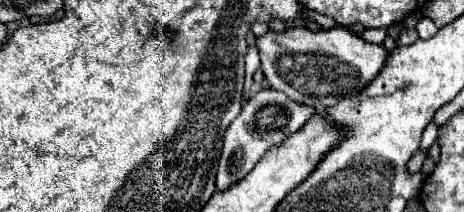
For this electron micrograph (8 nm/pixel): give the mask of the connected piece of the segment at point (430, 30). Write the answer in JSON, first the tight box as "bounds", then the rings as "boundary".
{"bounds":[417,17,437,39],"boundary":[[[423,17],[417,23],[417,33],[419,33],[419,39],[431,39],[437,33],[437,27],[435,27],[435,23],[429,17]]]}

